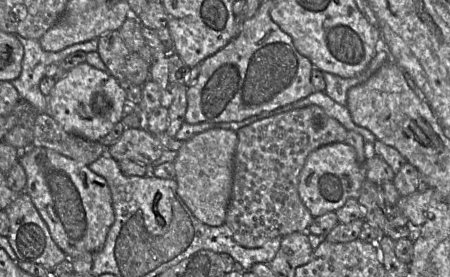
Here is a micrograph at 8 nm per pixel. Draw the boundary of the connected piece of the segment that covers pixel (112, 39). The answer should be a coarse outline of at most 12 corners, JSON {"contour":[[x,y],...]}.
{"contour":[[119,30],[97,40],[98,54],[118,82],[143,86],[151,64]]}

